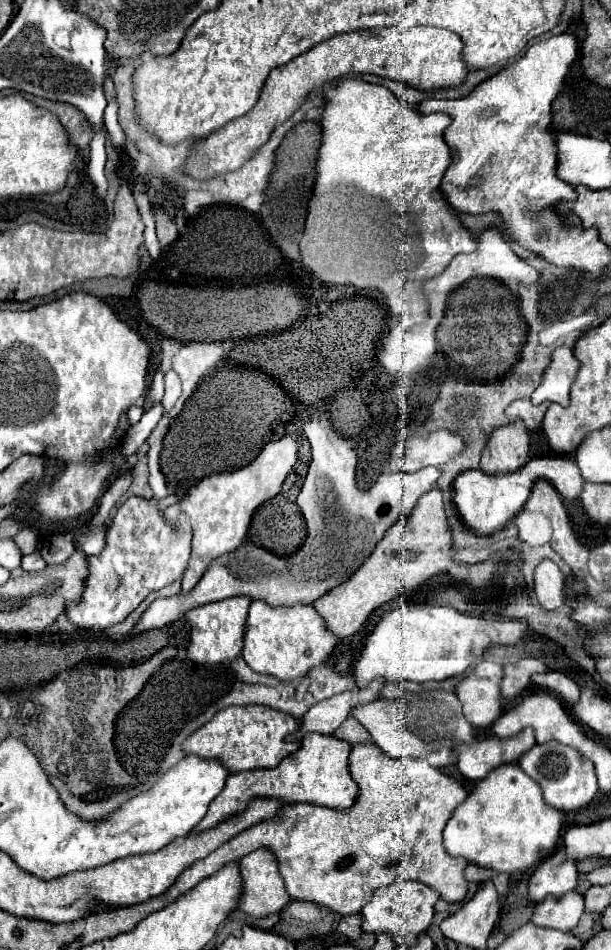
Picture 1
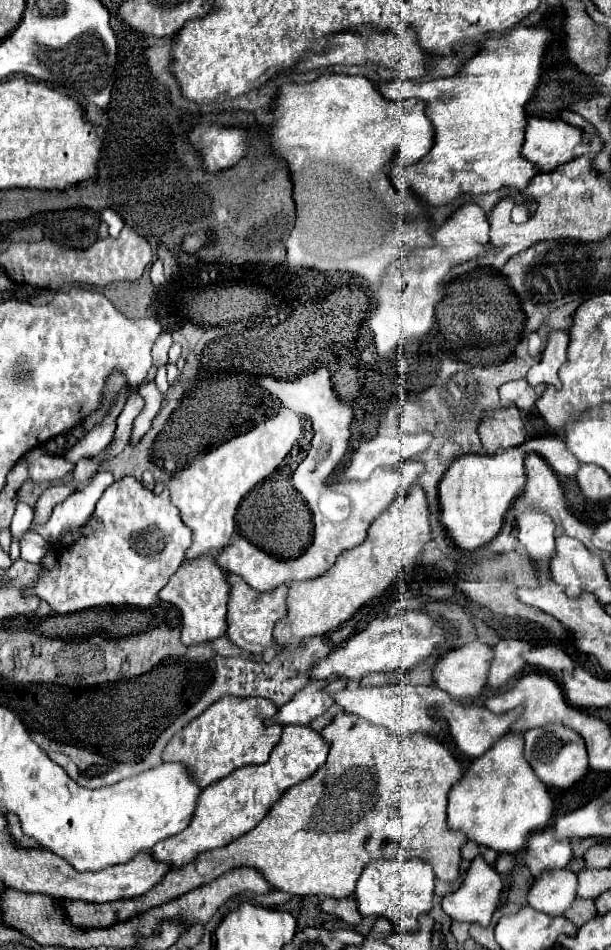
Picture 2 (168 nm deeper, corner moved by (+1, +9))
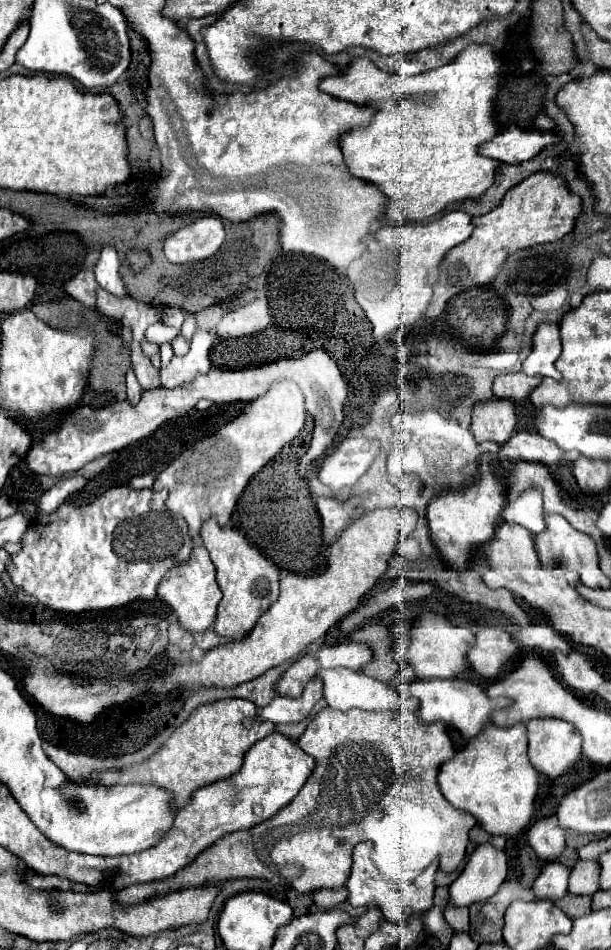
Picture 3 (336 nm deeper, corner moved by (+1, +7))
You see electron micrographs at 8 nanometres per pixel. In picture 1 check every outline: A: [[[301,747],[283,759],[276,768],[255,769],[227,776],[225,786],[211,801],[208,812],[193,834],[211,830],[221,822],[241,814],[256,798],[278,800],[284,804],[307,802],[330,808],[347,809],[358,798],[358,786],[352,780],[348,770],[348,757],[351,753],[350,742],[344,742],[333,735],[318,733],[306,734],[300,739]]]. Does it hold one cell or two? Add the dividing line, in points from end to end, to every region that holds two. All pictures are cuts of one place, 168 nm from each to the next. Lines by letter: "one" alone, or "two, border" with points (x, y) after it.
A: one

